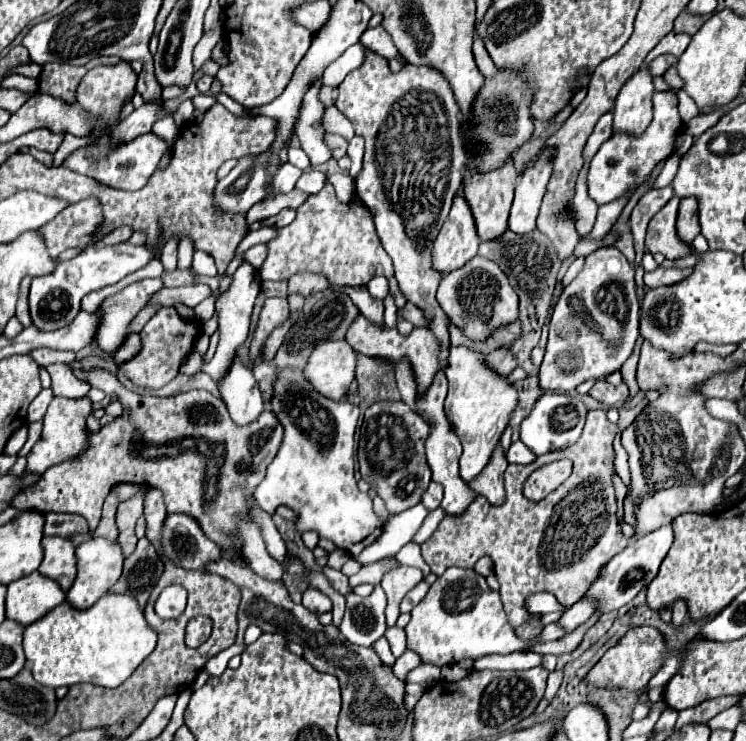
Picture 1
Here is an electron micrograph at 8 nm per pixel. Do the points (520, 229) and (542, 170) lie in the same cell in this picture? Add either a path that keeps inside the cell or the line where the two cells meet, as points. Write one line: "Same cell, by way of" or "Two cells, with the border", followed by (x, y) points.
Same cell, by way of (531, 200)

